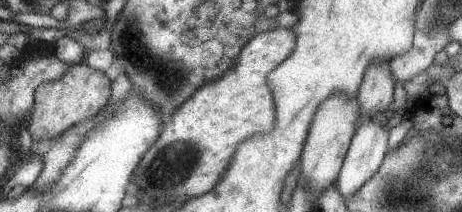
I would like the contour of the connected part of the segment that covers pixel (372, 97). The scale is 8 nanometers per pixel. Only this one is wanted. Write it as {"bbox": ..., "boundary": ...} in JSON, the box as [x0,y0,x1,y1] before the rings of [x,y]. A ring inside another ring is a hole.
{"bbox":[357,60,393,120],"boundary":[[[388,60],[378,62],[372,70],[368,68],[368,72],[362,76],[357,92],[358,114],[362,120],[368,120],[368,116],[378,112],[384,113],[392,102],[393,77],[388,63]]]}

